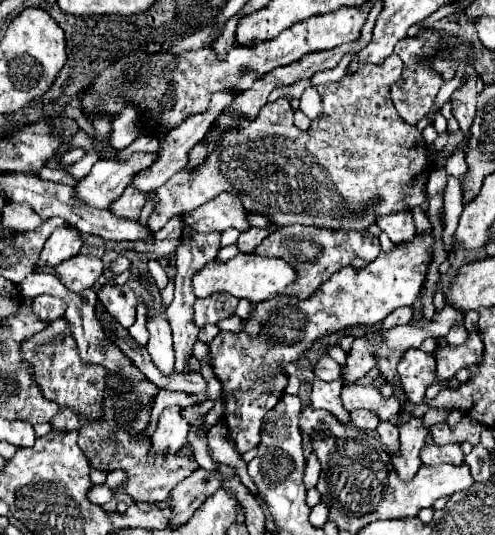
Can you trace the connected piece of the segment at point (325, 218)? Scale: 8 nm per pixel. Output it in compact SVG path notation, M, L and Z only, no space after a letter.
M390 54L382 64L366 64L366 68L346 74L340 82L316 86L318 94L324 98L324 114L316 118L306 132L294 126L294 110L286 98L266 104L252 124L240 124L236 130L230 130L200 166L184 166L156 190L158 204L146 222L148 230L160 230L172 216L190 212L222 192L238 196L246 212L258 212L278 226L310 224L320 228L366 230L380 214L420 206L432 168L420 130L406 124L390 100L390 86L400 78L400 70L402 60Z

